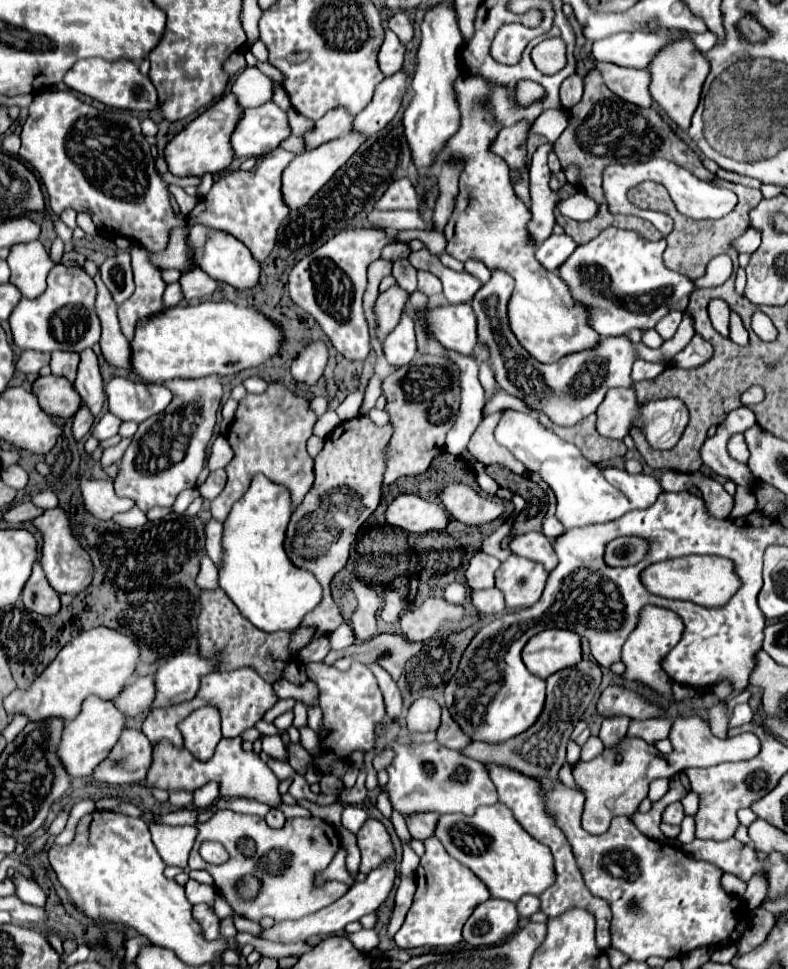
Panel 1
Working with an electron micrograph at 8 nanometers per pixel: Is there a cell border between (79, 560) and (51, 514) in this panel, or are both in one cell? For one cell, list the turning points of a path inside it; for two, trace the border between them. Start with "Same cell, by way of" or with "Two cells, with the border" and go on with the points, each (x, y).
Same cell, by way of (64, 537)

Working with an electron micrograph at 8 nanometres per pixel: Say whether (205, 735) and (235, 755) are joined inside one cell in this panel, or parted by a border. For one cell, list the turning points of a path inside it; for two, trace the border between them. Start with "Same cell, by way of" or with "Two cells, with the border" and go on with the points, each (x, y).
Two cells, with the border (183, 746), (187, 747), (188, 751), (193, 753), (196, 759), (207, 761), (214, 755), (215, 748), (223, 736)

